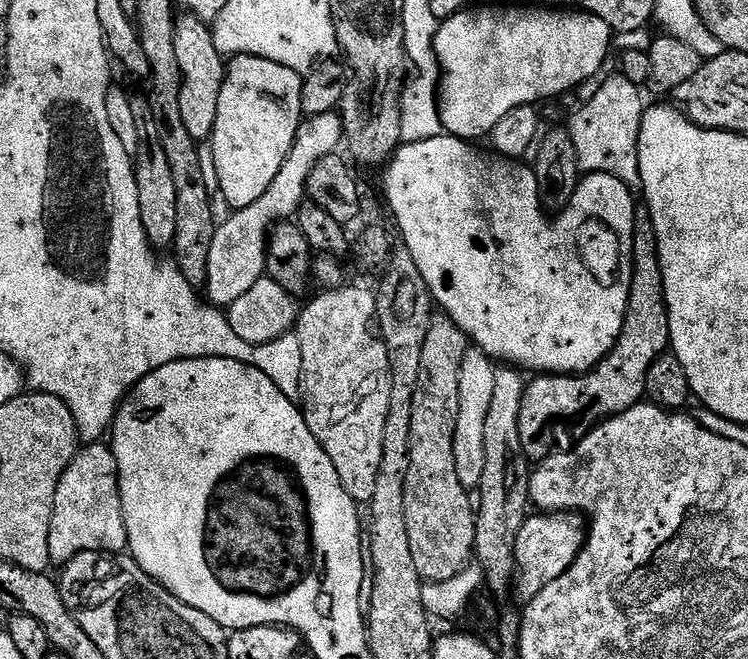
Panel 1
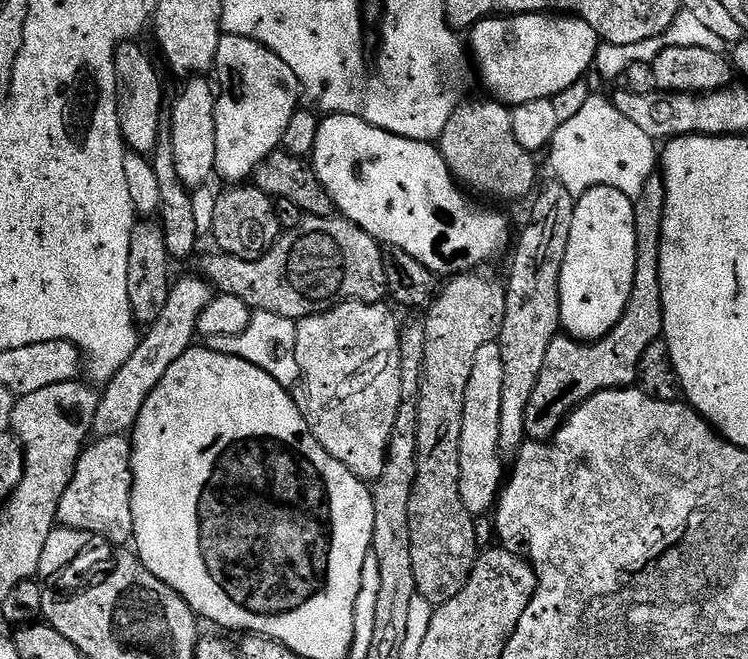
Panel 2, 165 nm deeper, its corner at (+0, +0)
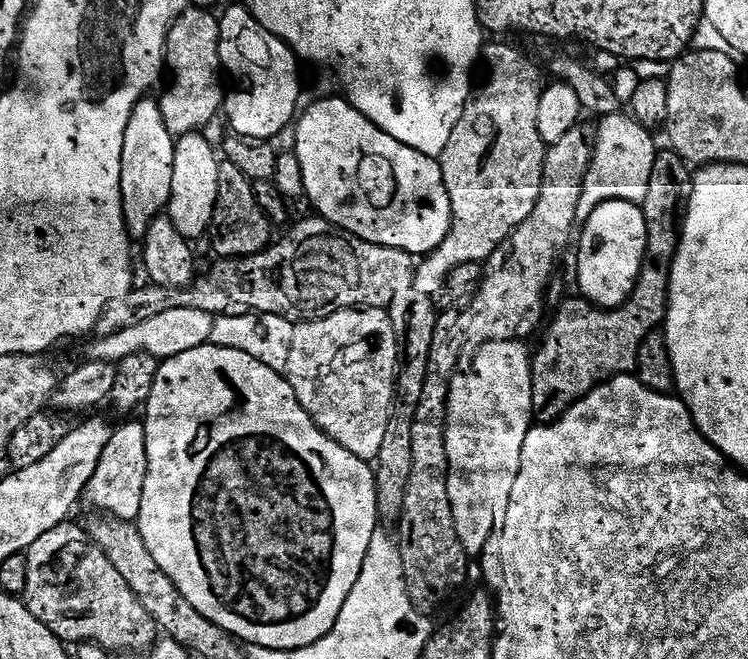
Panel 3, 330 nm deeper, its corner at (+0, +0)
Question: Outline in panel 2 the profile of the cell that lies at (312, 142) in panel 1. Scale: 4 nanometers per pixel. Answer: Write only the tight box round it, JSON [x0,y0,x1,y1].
[92,275,214,437]

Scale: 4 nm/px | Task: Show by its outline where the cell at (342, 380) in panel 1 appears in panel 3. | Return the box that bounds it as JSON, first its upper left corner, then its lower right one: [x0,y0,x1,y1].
[286,308,402,462]

